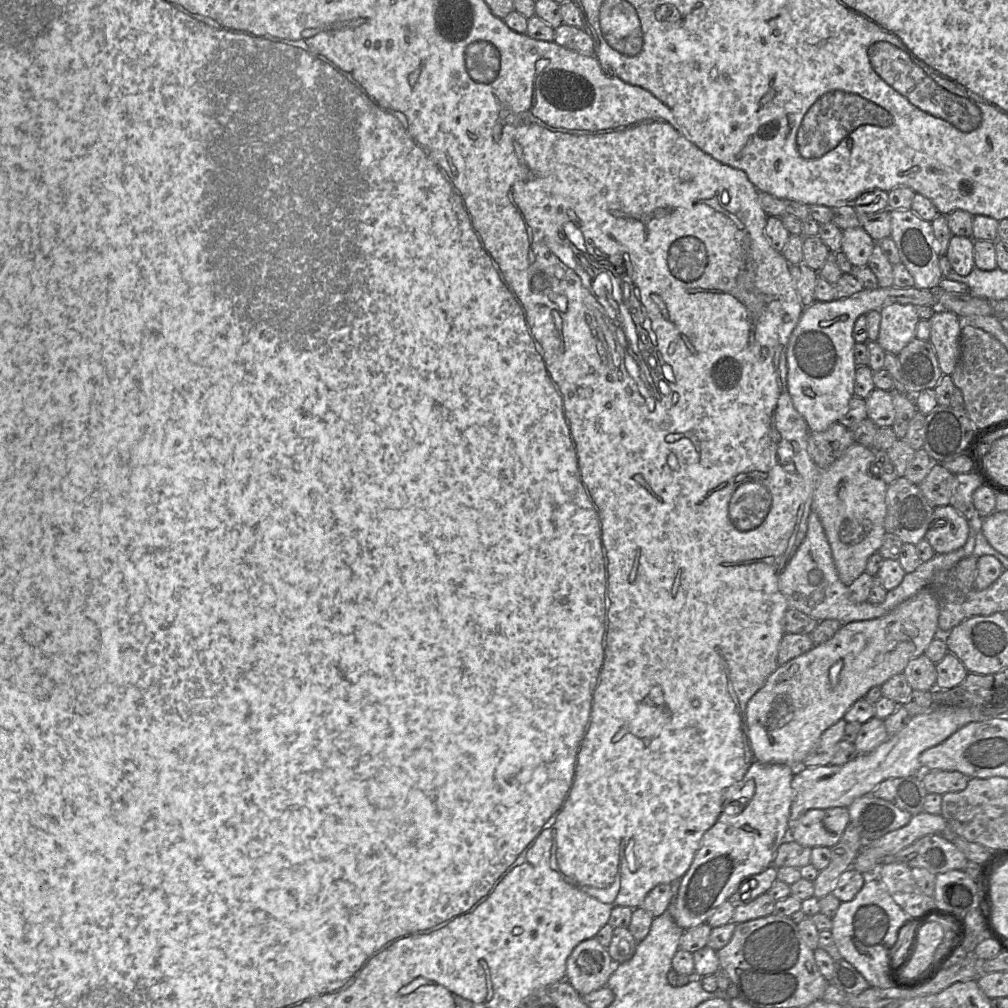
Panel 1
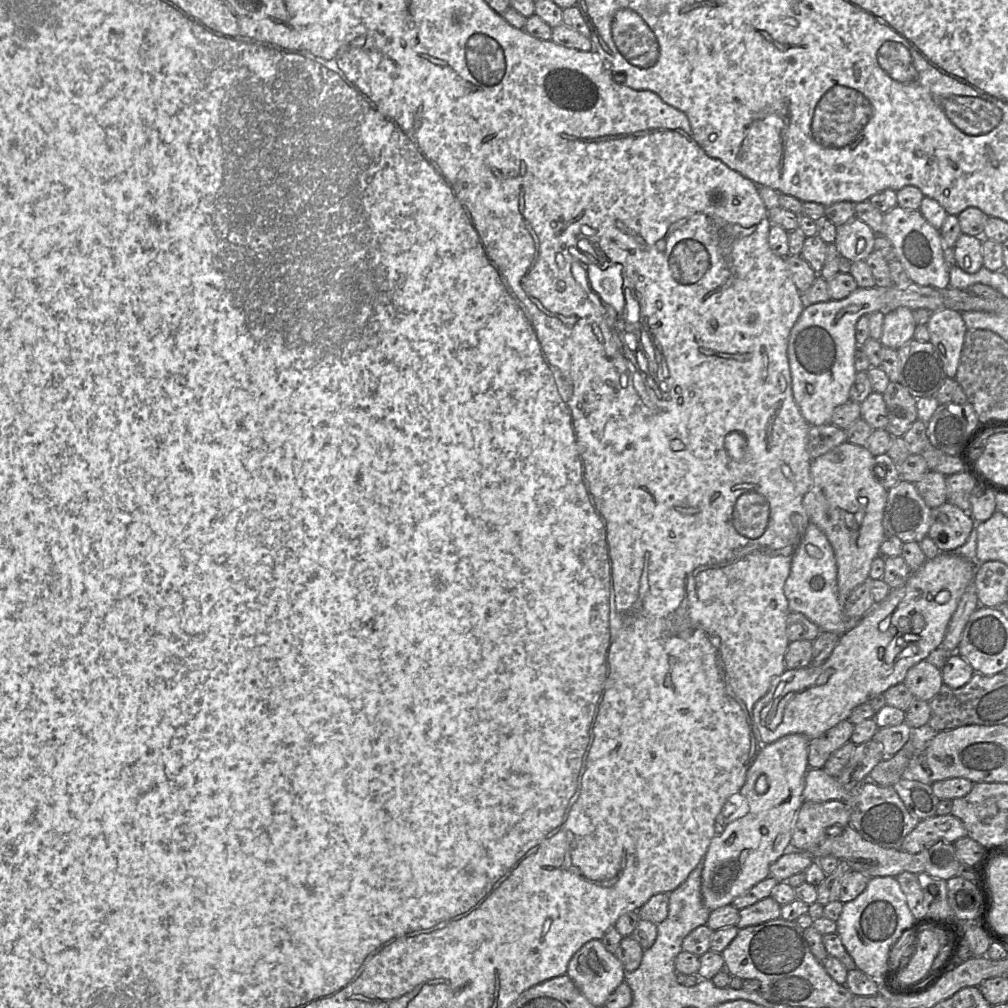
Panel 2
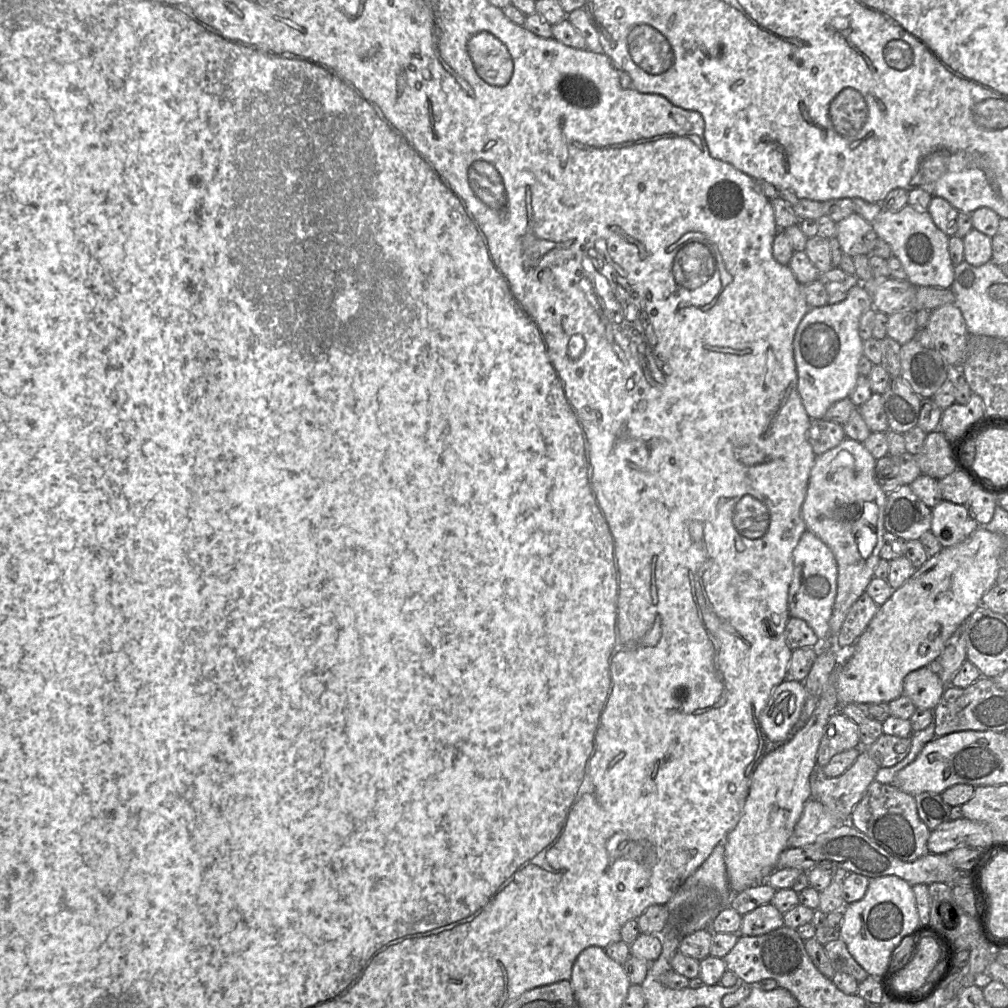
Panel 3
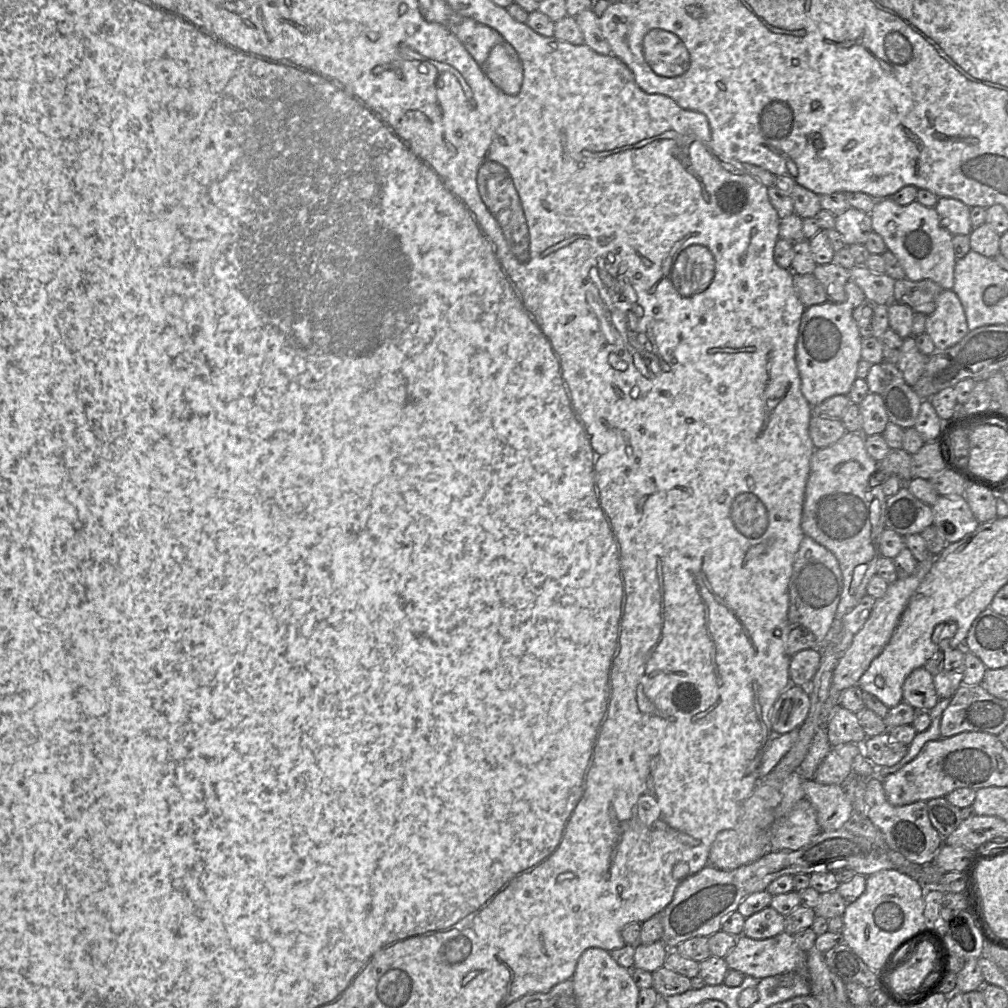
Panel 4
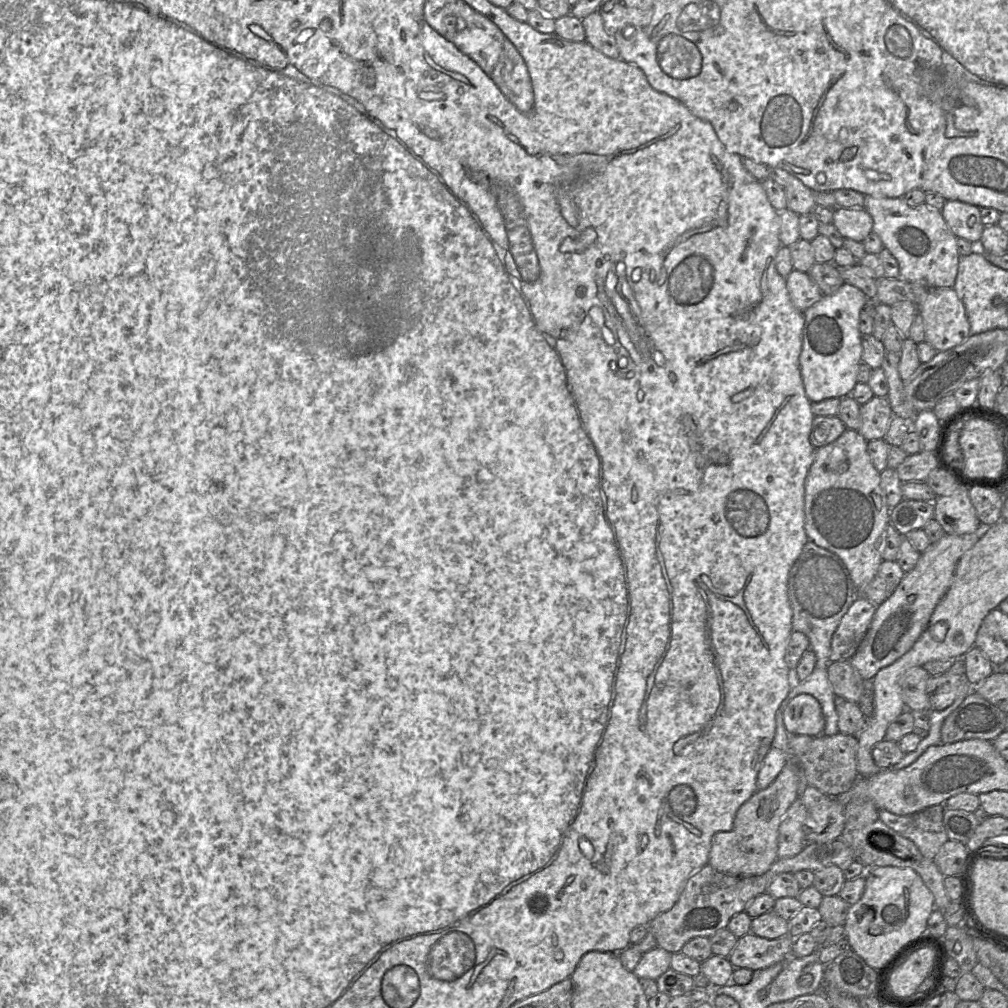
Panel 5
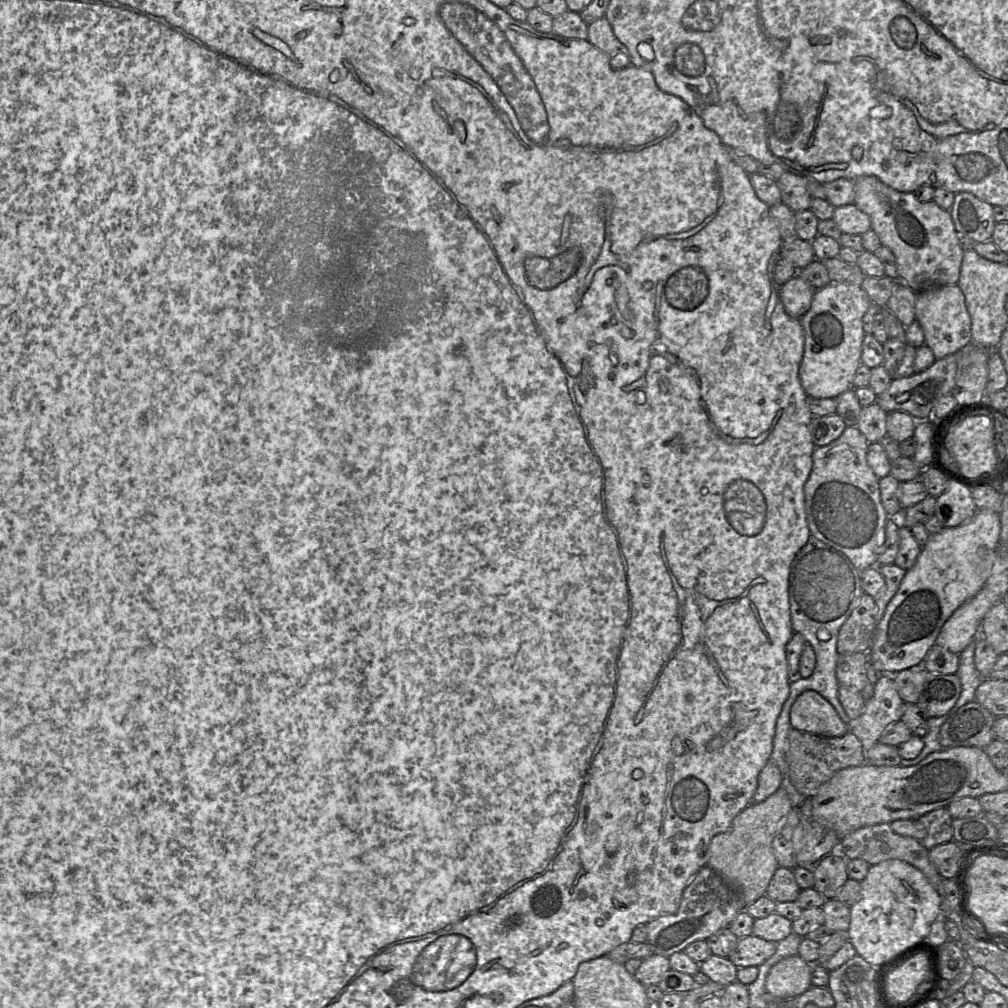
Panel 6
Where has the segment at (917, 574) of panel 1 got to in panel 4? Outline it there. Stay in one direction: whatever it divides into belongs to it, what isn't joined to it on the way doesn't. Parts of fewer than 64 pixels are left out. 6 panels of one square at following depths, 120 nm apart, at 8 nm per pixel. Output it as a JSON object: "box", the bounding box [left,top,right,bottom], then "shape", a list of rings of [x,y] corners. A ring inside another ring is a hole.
{"box":[789,536,842,647],"shape":[[[804,536],[796,554],[789,580],[789,623],[801,624],[815,636],[817,647],[823,646],[841,598],[842,572],[837,558],[809,536]]]}

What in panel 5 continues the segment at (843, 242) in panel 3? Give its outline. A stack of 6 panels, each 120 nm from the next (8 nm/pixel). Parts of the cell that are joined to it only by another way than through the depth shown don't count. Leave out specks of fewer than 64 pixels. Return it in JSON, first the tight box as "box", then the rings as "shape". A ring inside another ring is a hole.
{"box":[833,208,873,242],"shape":[[[842,208],[833,210],[833,225],[844,238],[862,242],[872,232],[873,220],[864,208]]]}

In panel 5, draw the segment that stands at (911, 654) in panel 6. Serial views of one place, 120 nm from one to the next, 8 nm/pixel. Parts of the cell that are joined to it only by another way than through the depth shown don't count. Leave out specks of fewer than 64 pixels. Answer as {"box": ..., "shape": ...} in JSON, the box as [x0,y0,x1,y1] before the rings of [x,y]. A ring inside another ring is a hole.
{"box":[850,532,981,680],"shape":[[[981,532],[964,535],[945,533],[939,541],[930,543],[920,554],[914,568],[906,572],[896,589],[877,605],[870,626],[850,659],[852,666],[864,680],[873,679],[881,668],[892,664],[911,649],[926,629],[935,607],[952,584],[957,562],[974,546],[980,536]]]}

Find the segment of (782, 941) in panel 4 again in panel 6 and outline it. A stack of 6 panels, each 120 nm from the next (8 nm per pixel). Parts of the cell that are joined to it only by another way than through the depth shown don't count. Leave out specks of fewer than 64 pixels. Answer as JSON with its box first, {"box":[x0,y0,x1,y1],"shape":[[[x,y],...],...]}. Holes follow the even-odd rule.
{"box":[729,935,777,969],"shape":[[[750,935],[739,939],[736,948],[729,956],[729,959],[738,969],[759,967],[774,955],[776,949],[777,943]]]}

